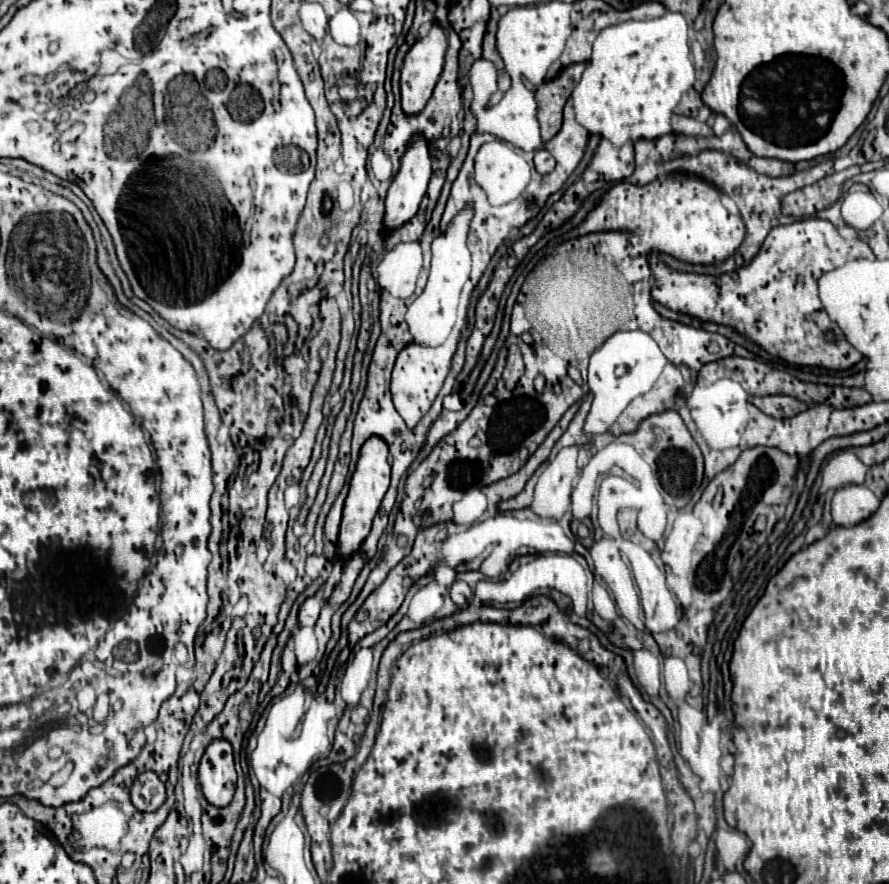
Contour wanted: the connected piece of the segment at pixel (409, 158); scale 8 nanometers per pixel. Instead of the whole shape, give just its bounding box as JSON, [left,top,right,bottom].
[385,133,431,229]

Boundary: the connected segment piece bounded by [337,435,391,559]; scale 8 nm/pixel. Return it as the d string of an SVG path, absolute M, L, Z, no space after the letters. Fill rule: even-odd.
M369 437L365 441L365 445L361 447L359 459L357 459L357 469L351 477L351 487L349 487L349 495L345 499L345 507L343 507L343 521L341 521L341 531L339 531L339 547L337 553L343 559L349 559L349 555L353 551L359 549L359 545L363 543L363 539L369 535L371 531L371 521L381 505L381 499L385 495L385 491L389 489L389 475L391 475L391 465L389 465L389 449L387 443L381 437Z

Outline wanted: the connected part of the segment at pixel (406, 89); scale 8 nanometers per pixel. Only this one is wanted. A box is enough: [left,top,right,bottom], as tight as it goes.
[401,21,447,115]

